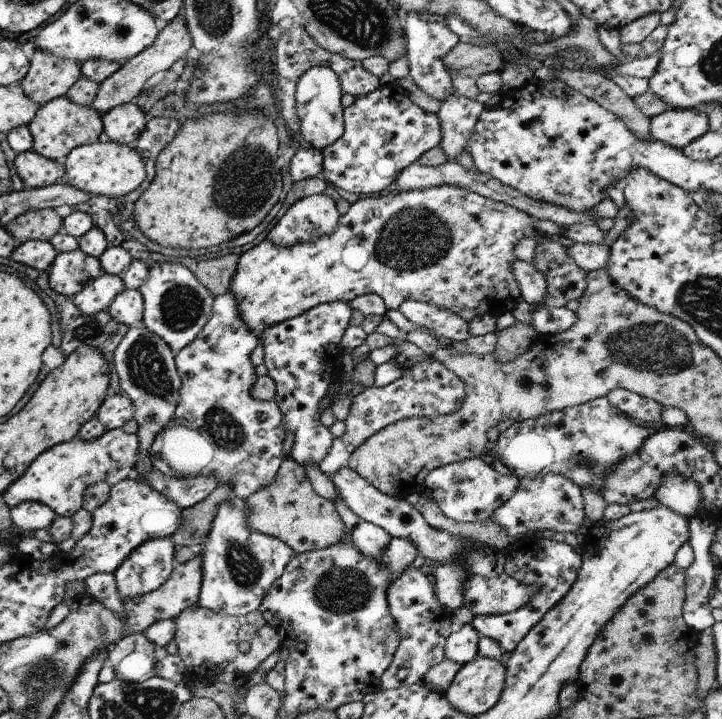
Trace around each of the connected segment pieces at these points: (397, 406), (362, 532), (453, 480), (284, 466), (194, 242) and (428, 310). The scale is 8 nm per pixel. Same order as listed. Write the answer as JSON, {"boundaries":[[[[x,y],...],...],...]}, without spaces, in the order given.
{"boundaries":[[[[434,359],[425,360],[421,366],[415,367],[412,371],[406,369],[403,376],[391,381],[387,386],[364,388],[351,399],[349,414],[344,420],[345,432],[339,438],[332,439],[327,456],[319,462],[321,474],[327,476],[328,480],[332,480],[337,470],[348,466],[349,455],[354,448],[387,424],[393,424],[403,418],[427,416],[431,419],[455,412],[461,408],[464,398],[462,380]]],[[[358,520],[349,532],[350,542],[355,546],[356,552],[367,556],[367,559],[375,560],[375,556],[383,554],[392,536],[387,534],[380,526],[375,526],[370,522]]],[[[486,457],[465,458],[445,466],[437,466],[425,476],[423,485],[429,487],[432,501],[443,515],[455,522],[483,522],[502,504],[505,504],[519,486],[518,478],[496,472]]],[[[287,457],[279,464],[271,484],[255,490],[245,499],[247,526],[259,534],[267,534],[281,540],[291,548],[294,555],[309,550],[327,548],[340,542],[345,536],[345,528],[334,504],[321,498],[305,478],[305,470],[300,464]]],[[[260,109],[242,114],[217,111],[185,120],[173,140],[159,152],[154,177],[134,204],[133,218],[141,234],[159,246],[205,250],[253,230],[279,200],[281,175],[275,168],[277,128]]],[[[404,300],[398,306],[399,312],[413,324],[433,332],[437,338],[447,338],[453,342],[463,342],[470,337],[467,323],[458,314],[444,308],[437,308],[425,302]]]]}

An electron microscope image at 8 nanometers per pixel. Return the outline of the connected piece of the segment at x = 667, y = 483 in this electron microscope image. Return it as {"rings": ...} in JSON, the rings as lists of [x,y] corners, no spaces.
{"rings":[[[665,476],[654,497],[663,507],[687,519],[699,513],[699,484],[687,476]]]}

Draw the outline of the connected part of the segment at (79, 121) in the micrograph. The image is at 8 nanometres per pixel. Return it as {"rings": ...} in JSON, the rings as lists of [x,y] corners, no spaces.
{"rings":[[[61,96],[37,108],[27,128],[33,142],[32,150],[45,158],[57,160],[65,158],[73,148],[97,141],[99,134],[103,132],[102,115],[91,106],[79,106],[71,102],[67,96]]]}

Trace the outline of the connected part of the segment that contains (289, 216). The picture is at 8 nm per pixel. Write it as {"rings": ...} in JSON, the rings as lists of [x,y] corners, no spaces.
{"rings":[[[331,191],[303,197],[294,202],[267,232],[267,242],[281,248],[311,242],[331,234],[339,215]]]}

